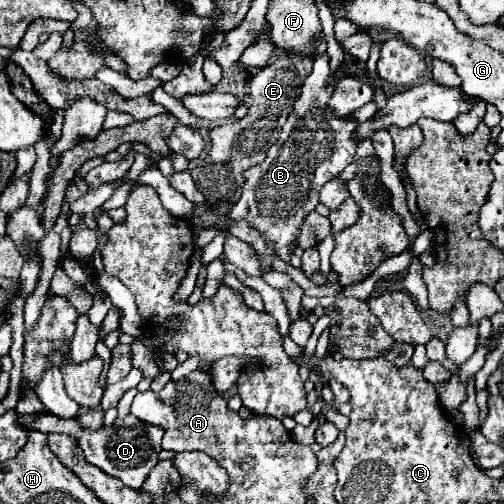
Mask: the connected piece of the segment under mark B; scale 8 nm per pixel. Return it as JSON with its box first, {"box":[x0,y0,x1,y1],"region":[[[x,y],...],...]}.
{"box":[228,55,358,275],"region":[[[328,55],[314,57],[314,71],[304,81],[302,93],[294,103],[294,109],[290,111],[278,141],[268,149],[266,159],[260,165],[250,167],[244,173],[242,195],[228,211],[228,217],[232,221],[248,221],[250,227],[254,227],[266,239],[268,247],[274,249],[272,257],[256,255],[262,275],[272,271],[274,257],[280,257],[282,261],[290,263],[290,251],[298,243],[300,225],[306,219],[306,215],[316,209],[320,201],[320,187],[334,179],[354,159],[358,147],[354,139],[354,129],[358,123],[350,117],[338,121],[334,113],[326,109],[326,101],[330,99],[334,87],[324,85],[328,81],[338,81],[342,77],[344,71],[332,75],[328,67]]]}

